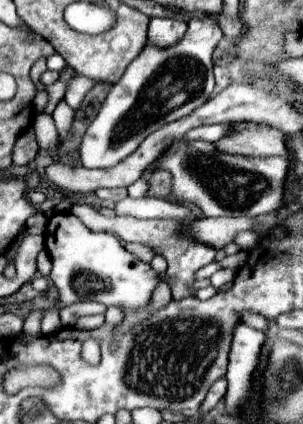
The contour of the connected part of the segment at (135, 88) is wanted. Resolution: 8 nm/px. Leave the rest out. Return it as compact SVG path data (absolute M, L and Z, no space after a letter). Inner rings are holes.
M214 18L190 20L184 38L172 48L156 48L146 42L146 48L132 60L124 76L112 86L108 98L104 100L98 116L86 130L86 136L80 146L80 158L86 168L112 168L130 156L140 142L162 128L168 122L174 122L182 116L188 116L192 110L202 106L214 90L212 74L212 52L222 38L222 30ZM176 92L186 92L188 100L178 108L166 108L166 102Z

